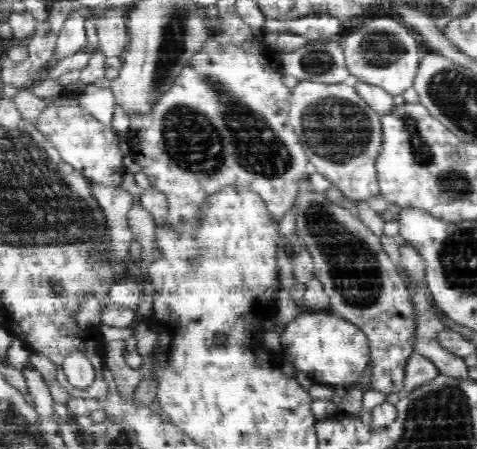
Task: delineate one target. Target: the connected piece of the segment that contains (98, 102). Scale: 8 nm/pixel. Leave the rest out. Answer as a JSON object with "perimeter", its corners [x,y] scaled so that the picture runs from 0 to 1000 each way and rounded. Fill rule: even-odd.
{"perimeter":[[[189,174],[187,200],[170,212],[164,234],[214,272],[224,285],[233,285],[233,269],[241,258],[241,216],[231,196],[212,198]]]}

